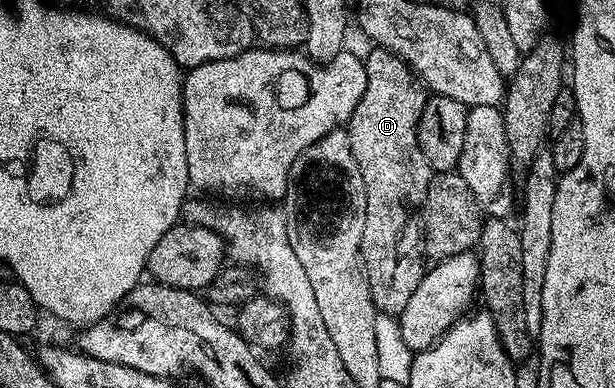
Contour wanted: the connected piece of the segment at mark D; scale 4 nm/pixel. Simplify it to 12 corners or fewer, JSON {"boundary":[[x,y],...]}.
{"boundary":[[396,53],[364,56],[348,131],[366,191],[372,302],[397,317],[424,275],[428,92]]}

